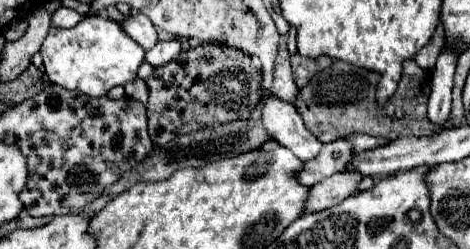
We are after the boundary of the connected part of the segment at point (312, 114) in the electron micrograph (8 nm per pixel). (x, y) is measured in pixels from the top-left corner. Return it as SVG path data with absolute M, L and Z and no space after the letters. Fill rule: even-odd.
M407 59L403 63L403 79L399 81L399 89L385 105L379 105L375 99L379 77L381 77L379 73L367 71L353 63L333 61L329 69L319 71L313 79L309 79L309 83L303 89L299 89L295 97L295 109L303 117L305 127L321 143L329 143L351 133L369 133L375 137L397 139L401 135L425 137L447 129L447 125L435 127L427 117L431 75L425 69L417 67L413 59Z

